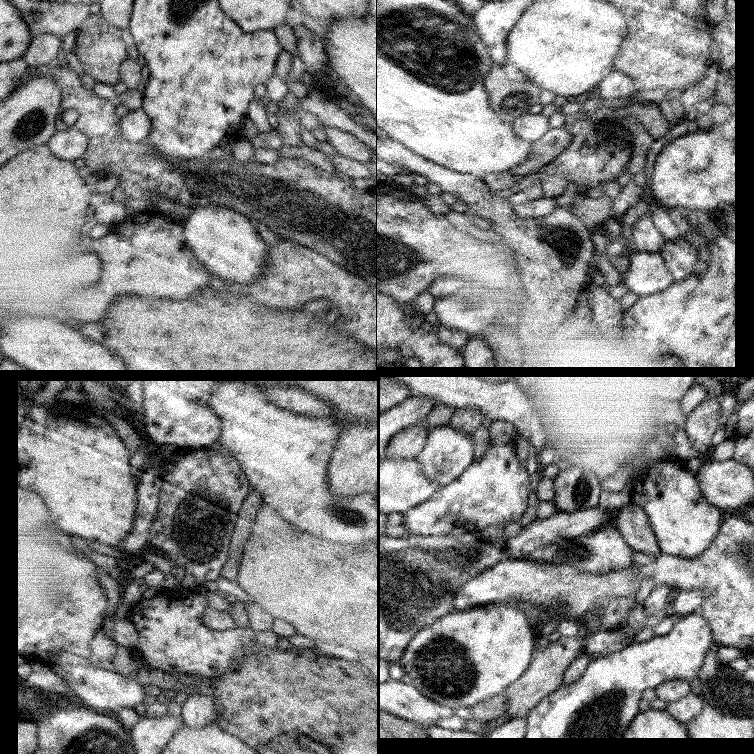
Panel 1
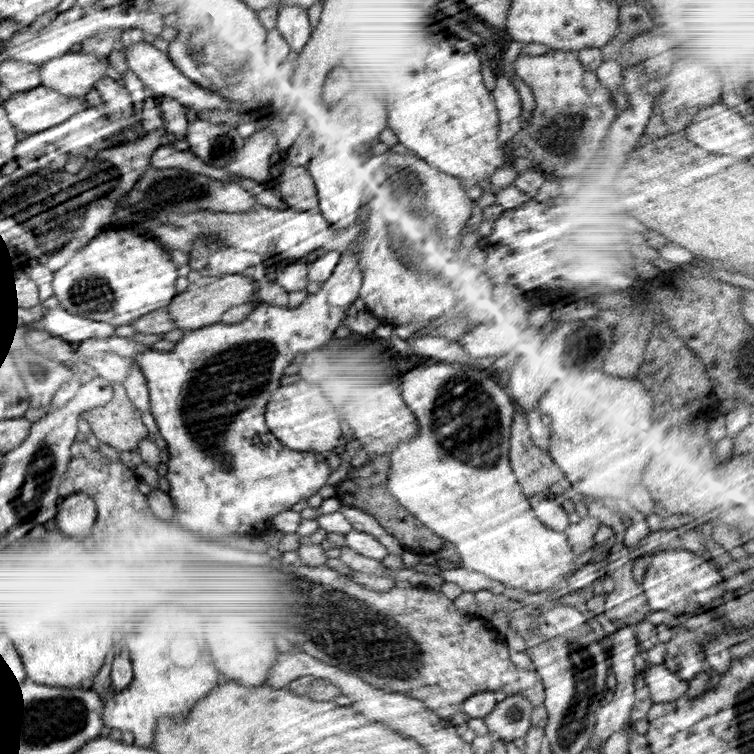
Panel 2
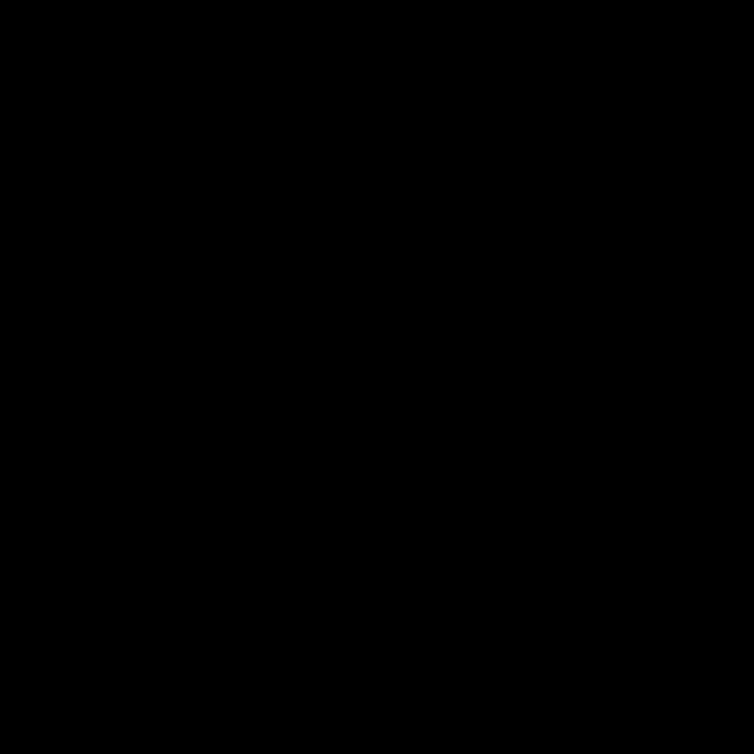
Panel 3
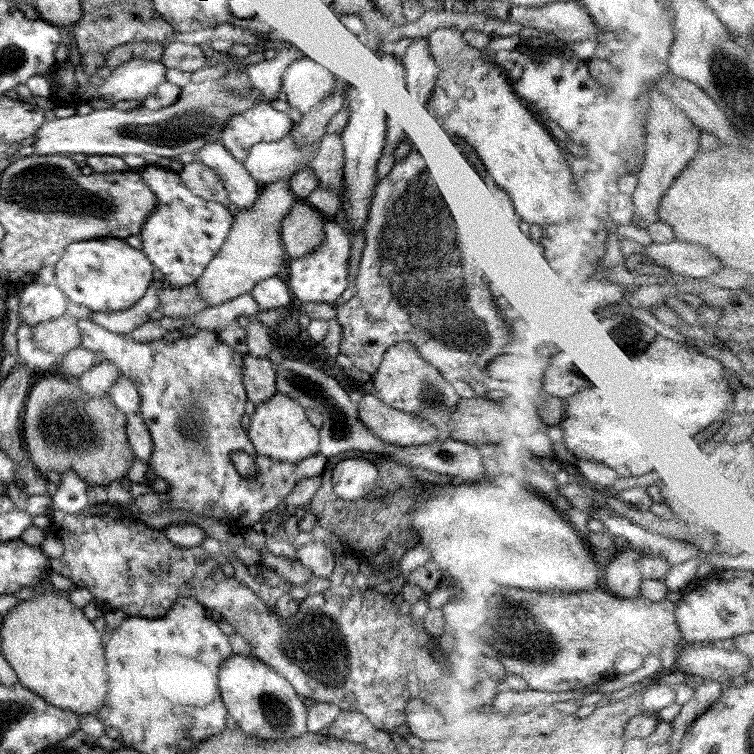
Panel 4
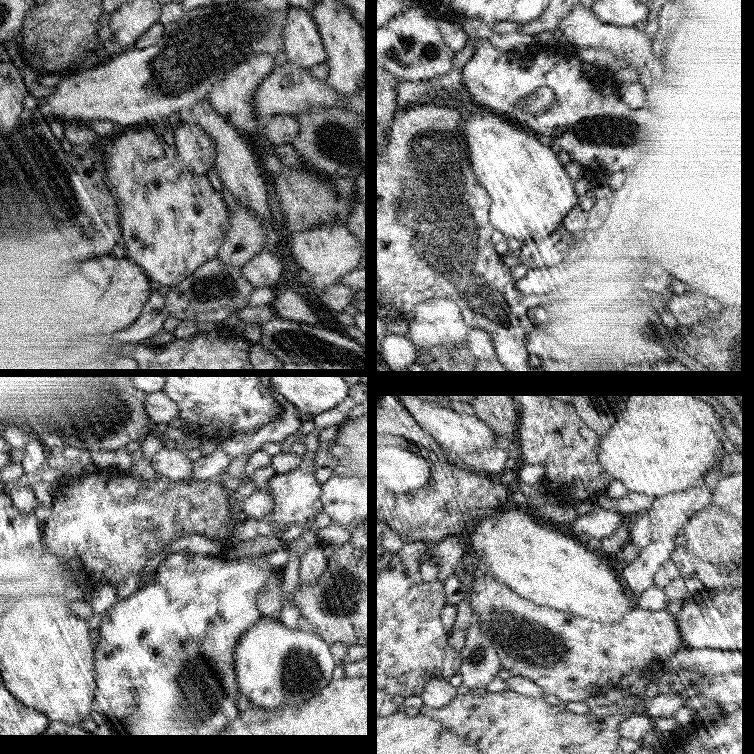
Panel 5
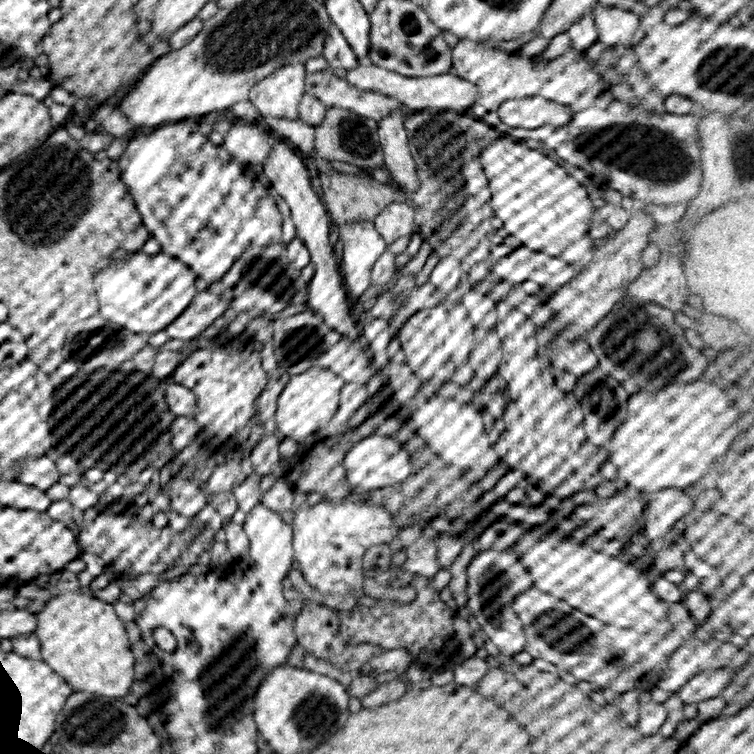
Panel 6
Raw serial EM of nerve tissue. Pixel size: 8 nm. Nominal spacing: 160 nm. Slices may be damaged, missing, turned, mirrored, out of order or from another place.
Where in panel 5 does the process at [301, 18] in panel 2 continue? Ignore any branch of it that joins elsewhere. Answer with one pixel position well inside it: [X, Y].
[304, 47]

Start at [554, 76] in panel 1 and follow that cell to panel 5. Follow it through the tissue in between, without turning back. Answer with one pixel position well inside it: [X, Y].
[665, 442]

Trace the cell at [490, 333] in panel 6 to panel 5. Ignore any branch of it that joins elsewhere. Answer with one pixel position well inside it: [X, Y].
[494, 405]

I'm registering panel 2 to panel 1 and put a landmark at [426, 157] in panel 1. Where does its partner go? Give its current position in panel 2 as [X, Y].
[466, 555]

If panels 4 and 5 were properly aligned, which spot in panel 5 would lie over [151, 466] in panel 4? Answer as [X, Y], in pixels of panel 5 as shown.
[160, 423]

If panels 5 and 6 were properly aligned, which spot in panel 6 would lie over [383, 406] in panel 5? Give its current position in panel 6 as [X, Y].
[369, 386]

